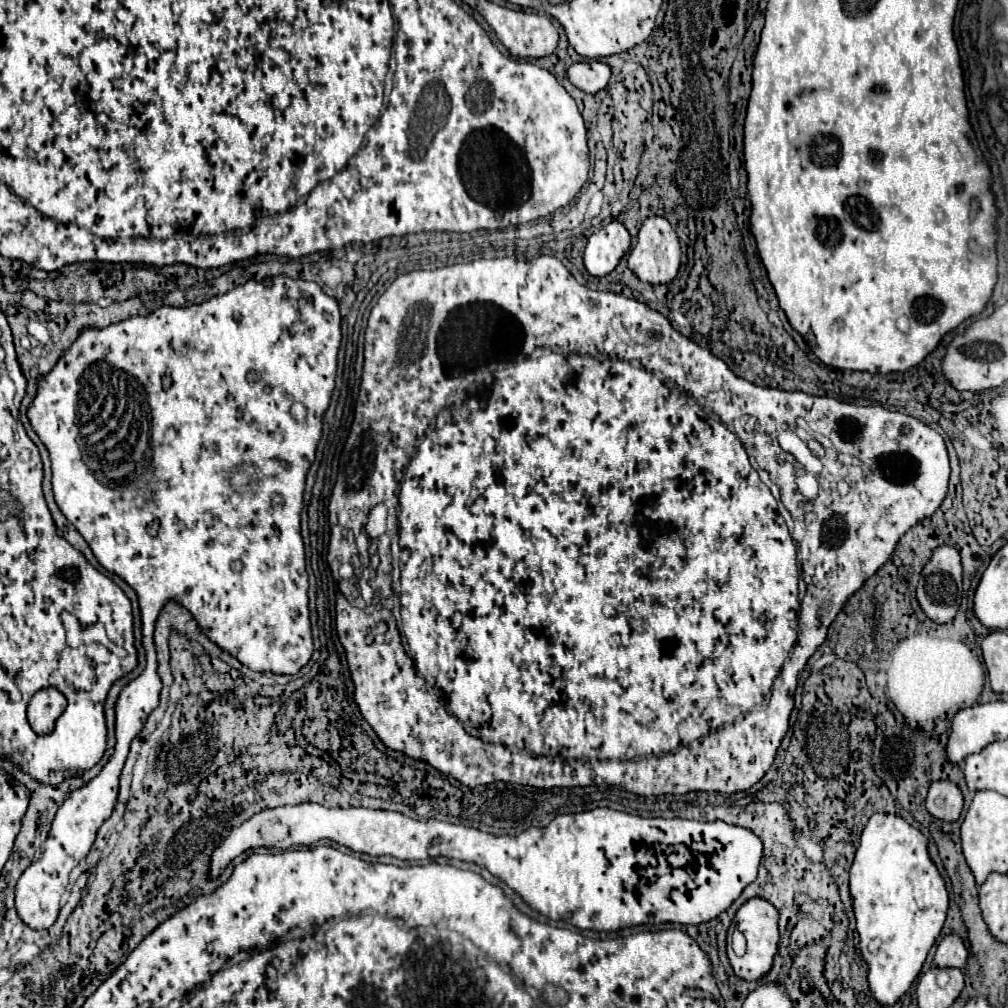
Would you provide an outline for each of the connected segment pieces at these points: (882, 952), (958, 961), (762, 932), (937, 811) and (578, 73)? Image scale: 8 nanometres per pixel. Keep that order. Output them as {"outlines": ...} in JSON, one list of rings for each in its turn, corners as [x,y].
{"outlines":[[[[873,814],[861,834],[861,842],[849,870],[849,894],[853,898],[859,950],[867,962],[867,982],[871,996],[879,1006],[891,1006],[911,988],[913,980],[919,976],[929,950],[941,934],[949,908],[945,882],[927,854],[927,838],[899,816]]],[[[949,934],[941,940],[941,944],[937,946],[935,958],[933,958],[937,968],[965,968],[967,962],[967,948],[961,942],[959,936]]],[[[751,898],[749,902],[745,902],[739,912],[735,914],[735,926],[739,932],[743,932],[745,940],[747,940],[747,954],[743,958],[737,958],[731,950],[731,946],[727,944],[727,954],[729,954],[729,962],[733,966],[735,976],[747,980],[747,982],[755,982],[761,980],[773,966],[773,958],[777,954],[777,942],[779,942],[779,930],[777,930],[777,922],[779,922],[779,914],[775,910],[773,904],[769,904],[767,900],[761,898]]],[[[935,782],[929,788],[925,808],[937,820],[955,822],[963,810],[961,790],[953,782]]],[[[585,60],[585,62],[577,62],[567,70],[567,76],[571,80],[573,86],[577,86],[583,92],[589,94],[597,94],[599,90],[603,90],[609,82],[611,76],[611,68],[599,60]]]]}

